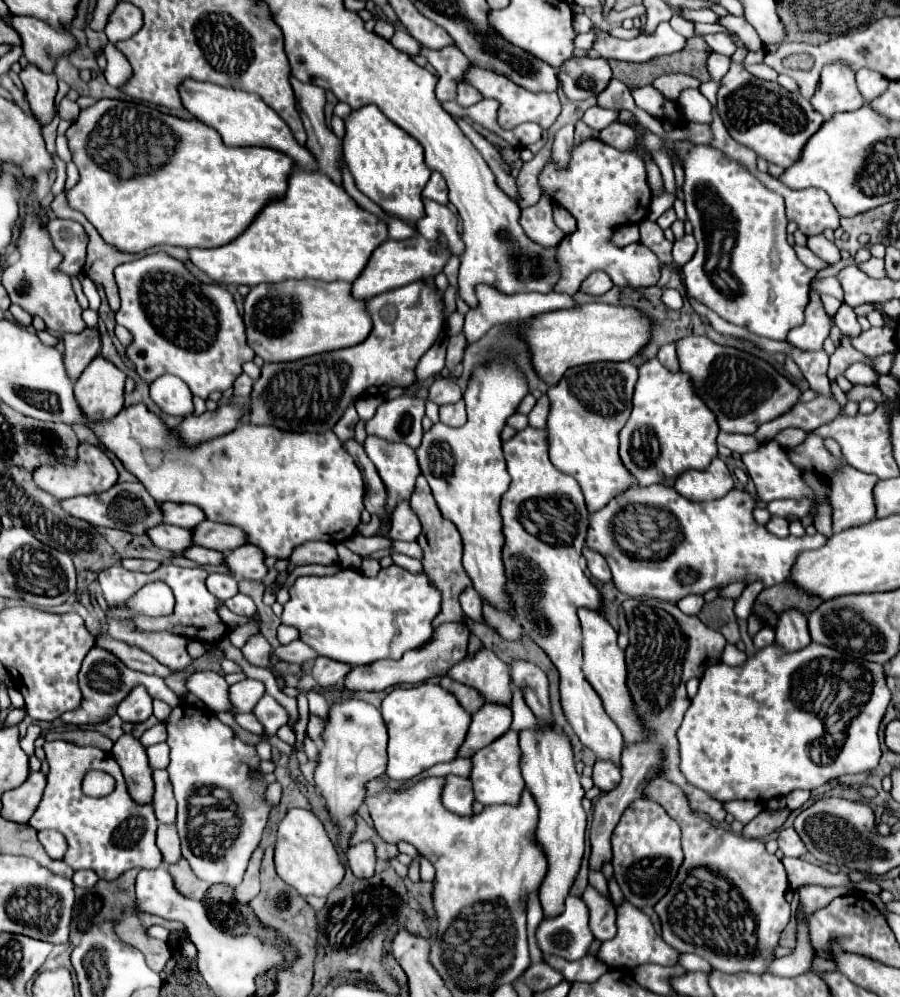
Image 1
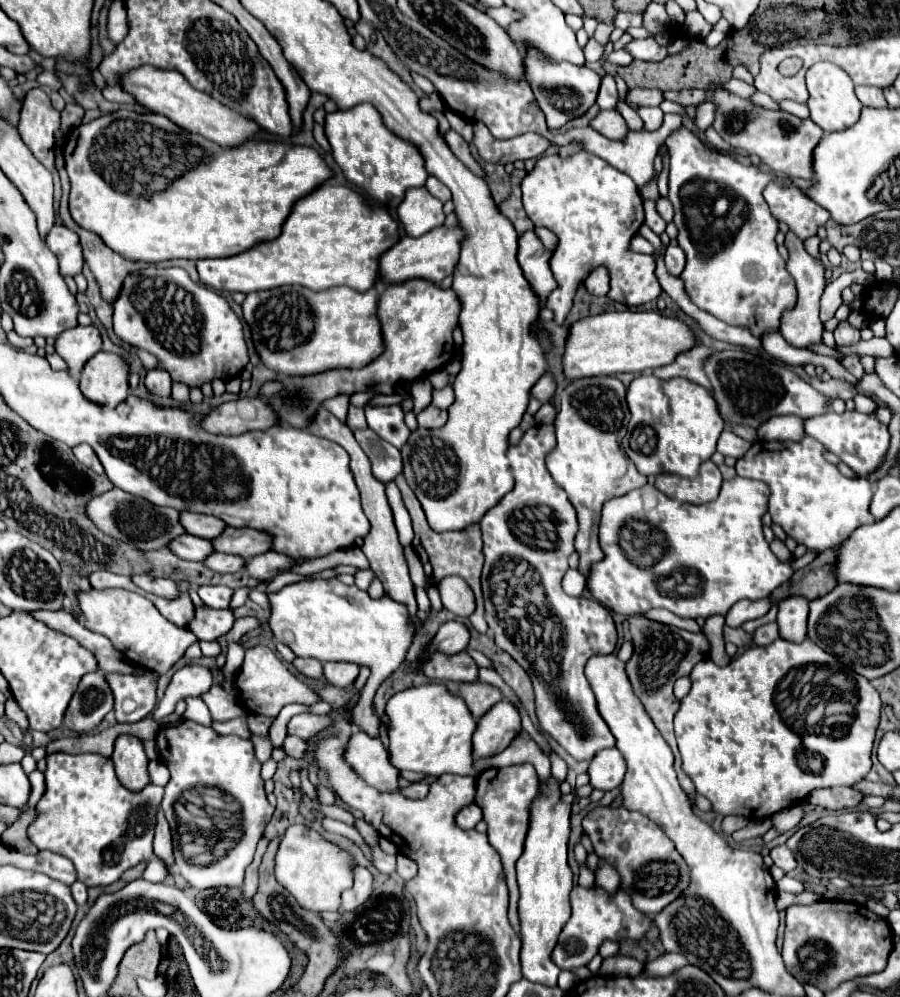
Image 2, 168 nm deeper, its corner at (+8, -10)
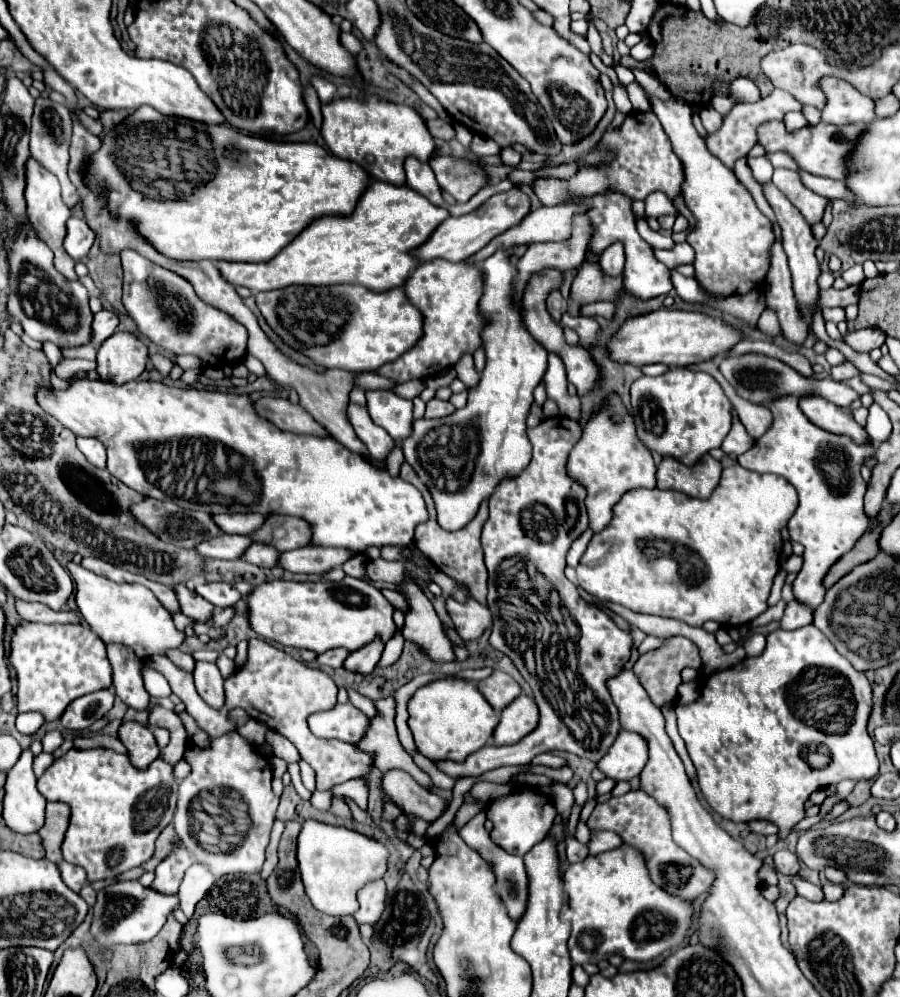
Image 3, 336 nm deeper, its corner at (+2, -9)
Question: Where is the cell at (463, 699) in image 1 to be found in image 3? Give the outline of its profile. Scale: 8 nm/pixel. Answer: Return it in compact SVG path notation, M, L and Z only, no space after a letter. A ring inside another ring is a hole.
M494 670L486 680L480 680L478 690L496 712L502 712L502 708L508 706L520 694L520 686L500 670Z

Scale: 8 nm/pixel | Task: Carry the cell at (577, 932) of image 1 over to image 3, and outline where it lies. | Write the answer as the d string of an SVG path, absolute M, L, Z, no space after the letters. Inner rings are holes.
M622 844L620 848L604 852L600 856L588 856L580 864L570 864L570 868L562 876L562 882L570 894L570 908L572 908L572 934L568 940L572 964L586 964L586 962L598 964L600 960L612 954L646 962L660 956L664 950L680 946L688 932L692 920L692 904L674 898L666 894L662 888L658 888L646 872L642 854L632 846Z

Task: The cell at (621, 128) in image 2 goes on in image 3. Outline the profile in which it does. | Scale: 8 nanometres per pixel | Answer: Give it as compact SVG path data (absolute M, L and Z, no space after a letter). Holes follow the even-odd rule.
M614 86L613 92L615 95L613 95L613 100L615 102L616 108L618 112L621 112L625 115L630 114L632 112L632 104L630 103L630 100L628 98L628 94L626 91L626 87L621 86Z

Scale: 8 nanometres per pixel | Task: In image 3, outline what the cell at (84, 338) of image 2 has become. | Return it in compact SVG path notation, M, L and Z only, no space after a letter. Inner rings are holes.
M100 310L98 314L94 314L94 320L92 320L92 344L100 346L106 338L110 338L116 332L116 326L118 326L118 314L116 312Z

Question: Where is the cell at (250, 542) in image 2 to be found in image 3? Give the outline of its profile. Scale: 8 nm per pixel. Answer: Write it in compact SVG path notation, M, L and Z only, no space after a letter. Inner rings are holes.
M268 516L264 524L250 534L252 542L270 544L274 548L280 548L280 552L302 548L310 542L310 526L292 516Z

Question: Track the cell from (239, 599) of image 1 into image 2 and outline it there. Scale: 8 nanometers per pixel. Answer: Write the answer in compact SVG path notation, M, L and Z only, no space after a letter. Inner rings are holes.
M196 607L192 621L186 625L200 641L216 641L226 635L234 625L232 611L218 611L212 607Z

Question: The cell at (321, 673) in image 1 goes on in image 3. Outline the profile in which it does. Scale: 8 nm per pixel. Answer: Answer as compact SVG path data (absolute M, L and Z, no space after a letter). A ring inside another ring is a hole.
M374 640L374 644L368 644L368 646L360 648L358 652L352 652L352 654L346 658L344 668L350 670L350 672L370 674L370 672L374 670L374 666L378 664L382 650L384 650L382 642L380 642L380 640Z

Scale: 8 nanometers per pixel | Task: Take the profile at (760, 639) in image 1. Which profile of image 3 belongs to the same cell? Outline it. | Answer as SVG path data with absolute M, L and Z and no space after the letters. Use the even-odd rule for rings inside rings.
M792 600L788 602L786 606L786 612L780 620L780 628L782 630L796 630L796 628L802 628L802 626L808 626L812 622L812 612L808 606Z

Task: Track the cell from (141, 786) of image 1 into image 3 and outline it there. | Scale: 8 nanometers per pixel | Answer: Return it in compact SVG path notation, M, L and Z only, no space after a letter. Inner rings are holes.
M124 722L118 730L118 738L126 746L128 758L138 770L146 770L160 756L160 748L152 736L152 730L138 722Z

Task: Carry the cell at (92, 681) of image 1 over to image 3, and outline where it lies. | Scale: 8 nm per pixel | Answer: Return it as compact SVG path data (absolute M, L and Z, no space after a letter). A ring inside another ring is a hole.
M110 688L80 696L78 700L74 700L74 704L70 704L70 708L66 708L60 722L64 728L84 730L92 726L96 720L100 720L102 716L106 716L112 704L114 704L114 692Z

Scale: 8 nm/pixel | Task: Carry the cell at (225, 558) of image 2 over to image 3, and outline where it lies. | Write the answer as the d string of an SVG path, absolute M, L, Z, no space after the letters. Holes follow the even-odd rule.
M252 544L250 548L246 548L246 552L242 554L242 560L254 566L264 566L264 568L272 568L278 562L278 550L266 544Z

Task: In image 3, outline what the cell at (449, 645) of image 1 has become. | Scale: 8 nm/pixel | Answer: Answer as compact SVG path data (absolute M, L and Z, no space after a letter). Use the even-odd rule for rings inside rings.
M472 596L468 598L466 604L460 604L452 598L448 598L446 602L448 614L456 626L456 632L462 640L476 640L482 636L482 632L492 624L492 616L490 610L480 606Z

